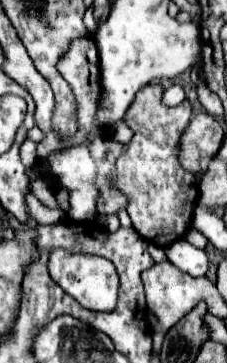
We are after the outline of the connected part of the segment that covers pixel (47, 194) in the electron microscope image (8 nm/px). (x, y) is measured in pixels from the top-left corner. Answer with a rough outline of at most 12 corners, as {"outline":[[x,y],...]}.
{"outline":[[31,180],[29,189],[45,206],[59,208],[53,191]]}

